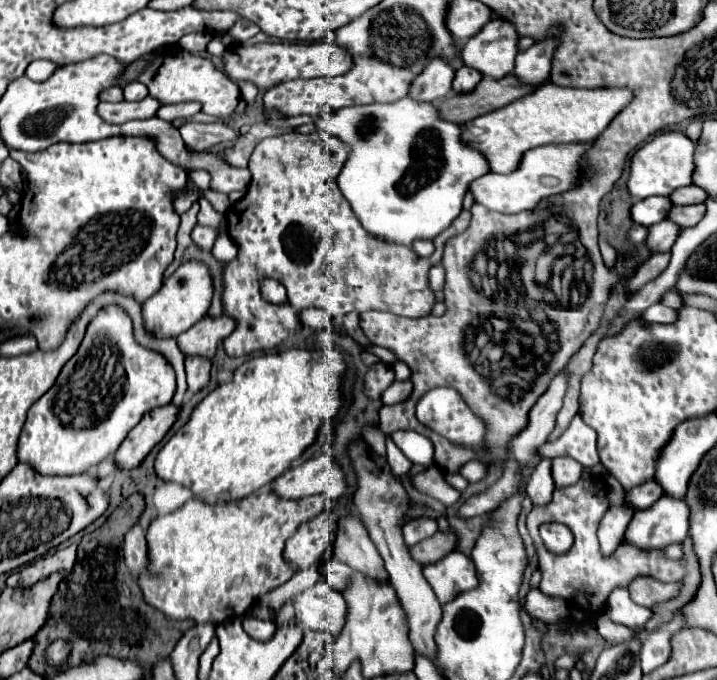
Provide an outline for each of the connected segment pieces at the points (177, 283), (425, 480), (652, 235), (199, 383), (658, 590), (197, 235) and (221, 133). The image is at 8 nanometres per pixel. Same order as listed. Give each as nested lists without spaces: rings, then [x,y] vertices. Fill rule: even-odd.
[[[187,262],[179,266],[179,270],[175,270],[171,278],[163,282],[161,290],[145,300],[141,310],[145,332],[155,338],[177,338],[205,316],[211,304],[211,296],[213,296],[213,284],[209,270],[203,266],[203,262]]]
[[[435,464],[425,468],[423,472],[411,476],[411,482],[413,486],[423,492],[423,494],[429,494],[433,498],[437,498],[439,502],[443,502],[445,506],[453,506],[459,498],[461,498],[461,492],[457,488],[453,488],[447,480],[445,480],[445,474],[441,468],[437,468]]]
[[[663,220],[657,222],[655,226],[649,226],[649,234],[645,240],[645,246],[655,254],[655,252],[669,252],[675,238],[677,238],[679,226],[673,226],[673,222]]]
[[[187,358],[185,360],[185,370],[187,370],[187,392],[195,394],[209,382],[209,370],[211,362],[205,358]]]
[[[649,576],[635,578],[628,586],[631,600],[635,604],[641,604],[641,606],[647,608],[651,608],[657,602],[673,598],[677,594],[677,590],[679,590],[677,582],[667,584],[667,582],[659,582],[655,578],[649,578]]]
[[[195,226],[191,232],[191,238],[201,250],[211,250],[215,244],[217,232],[213,228],[207,228],[207,226]]]
[[[185,122],[183,126],[179,126],[179,132],[183,136],[183,142],[189,146],[189,150],[195,150],[195,152],[203,152],[221,142],[229,142],[237,138],[237,134],[229,126],[219,122],[213,122],[213,124]]]

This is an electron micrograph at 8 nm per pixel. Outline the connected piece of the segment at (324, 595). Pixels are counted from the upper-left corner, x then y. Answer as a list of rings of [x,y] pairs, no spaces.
[[[319,580],[315,586],[303,590],[295,598],[295,616],[303,628],[323,630],[337,636],[345,622],[347,604],[341,592],[331,588],[327,582]]]

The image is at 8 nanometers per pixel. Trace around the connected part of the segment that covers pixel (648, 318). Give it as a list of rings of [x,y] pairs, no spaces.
[[[653,304],[643,312],[645,322],[675,322],[675,310],[663,304]]]

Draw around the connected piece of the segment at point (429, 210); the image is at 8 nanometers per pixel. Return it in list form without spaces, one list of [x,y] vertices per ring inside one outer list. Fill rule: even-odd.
[[[409,96],[391,104],[347,106],[337,112],[323,112],[315,120],[315,126],[317,130],[339,136],[345,144],[351,144],[351,156],[337,178],[339,190],[351,204],[363,230],[391,244],[411,246],[421,238],[433,240],[459,216],[467,186],[489,172],[487,160],[477,150],[463,146],[459,138],[461,128],[457,124],[443,122],[435,114],[433,104],[415,102]]]

